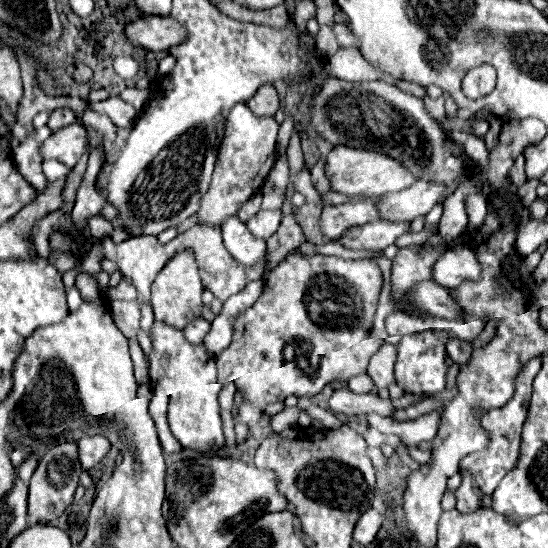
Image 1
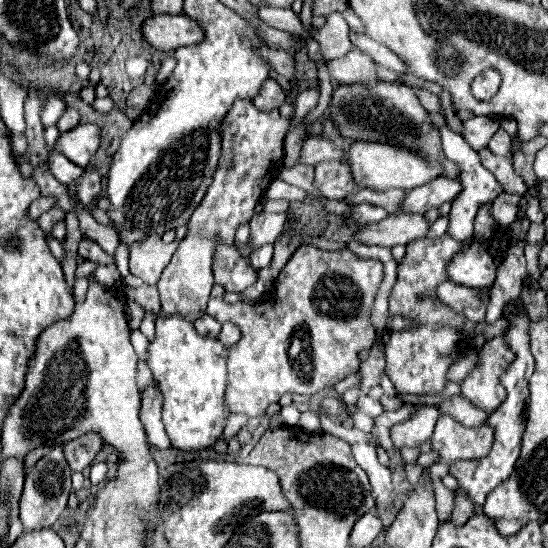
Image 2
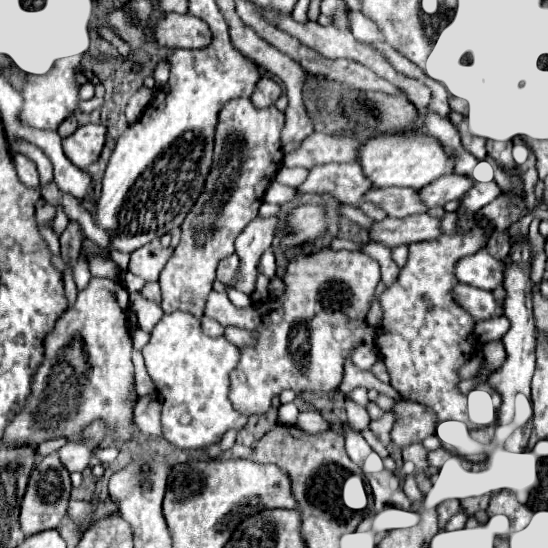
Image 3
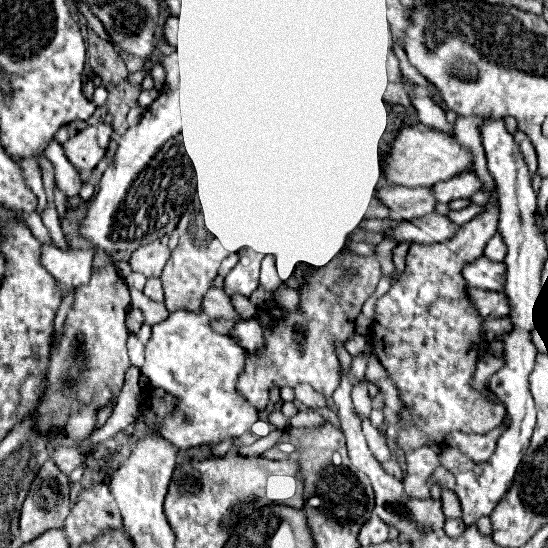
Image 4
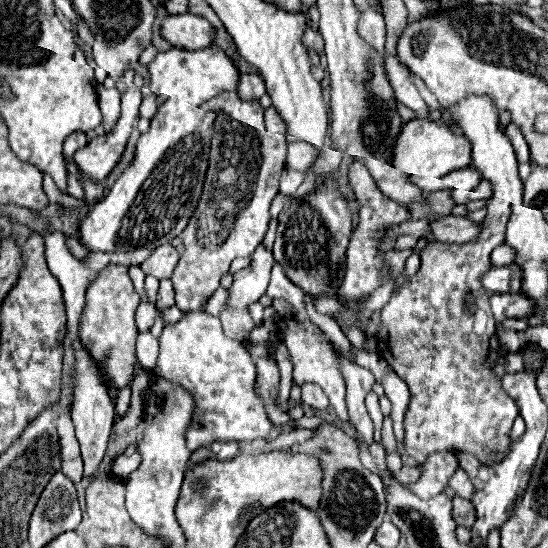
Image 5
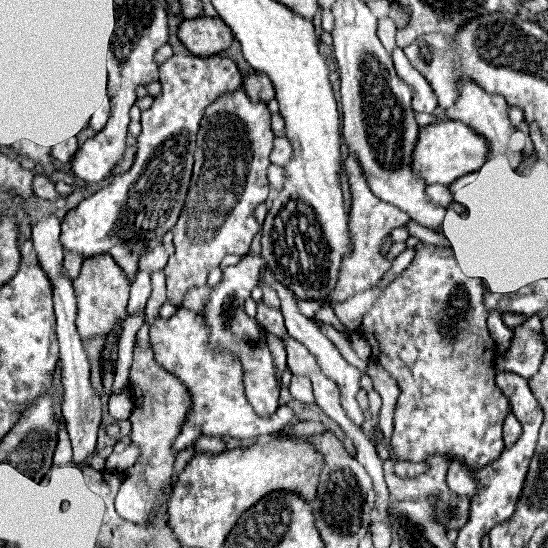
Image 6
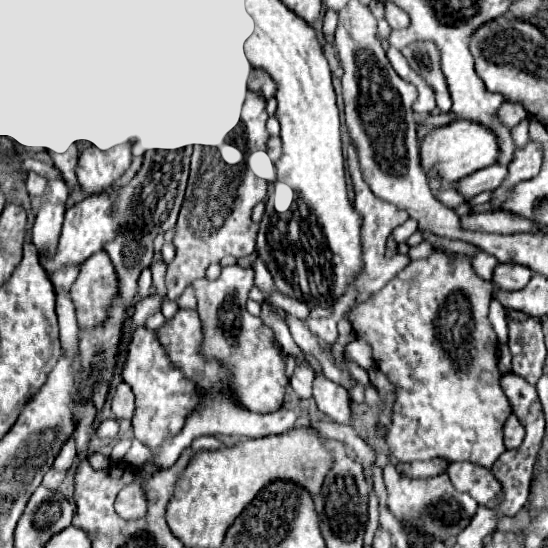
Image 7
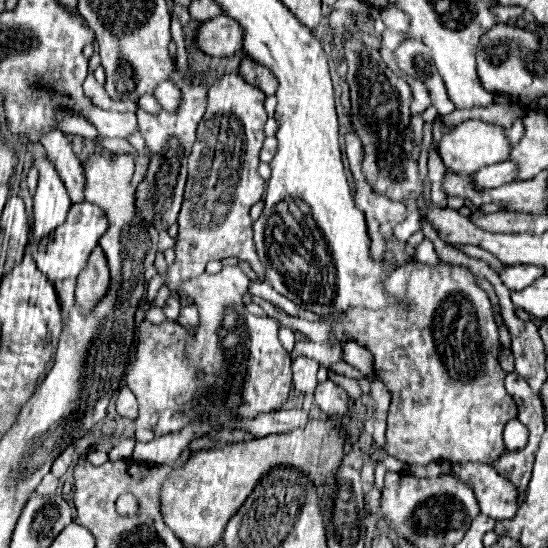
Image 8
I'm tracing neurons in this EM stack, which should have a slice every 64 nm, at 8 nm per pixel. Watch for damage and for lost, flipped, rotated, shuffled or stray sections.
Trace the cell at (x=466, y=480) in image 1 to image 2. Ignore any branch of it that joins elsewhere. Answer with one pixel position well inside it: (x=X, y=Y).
(x=465, y=509)

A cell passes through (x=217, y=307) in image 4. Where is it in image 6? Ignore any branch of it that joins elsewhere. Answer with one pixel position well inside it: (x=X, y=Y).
(x=194, y=300)

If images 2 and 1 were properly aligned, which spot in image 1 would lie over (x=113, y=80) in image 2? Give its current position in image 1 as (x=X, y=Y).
(x=106, y=82)

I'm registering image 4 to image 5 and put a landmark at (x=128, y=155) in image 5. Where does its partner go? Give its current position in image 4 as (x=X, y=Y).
(x=118, y=152)

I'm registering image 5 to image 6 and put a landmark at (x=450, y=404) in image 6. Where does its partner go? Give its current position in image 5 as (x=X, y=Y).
(x=460, y=407)

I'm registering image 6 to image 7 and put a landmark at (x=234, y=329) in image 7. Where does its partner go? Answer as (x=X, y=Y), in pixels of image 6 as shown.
(x=234, y=329)

